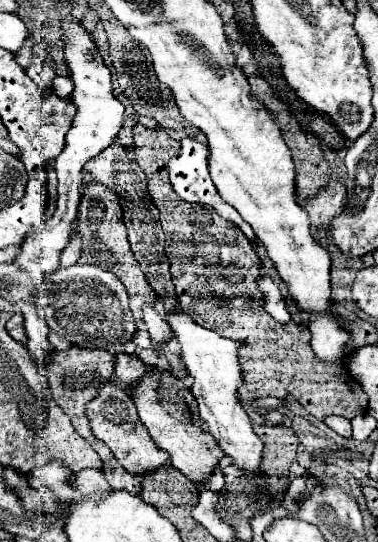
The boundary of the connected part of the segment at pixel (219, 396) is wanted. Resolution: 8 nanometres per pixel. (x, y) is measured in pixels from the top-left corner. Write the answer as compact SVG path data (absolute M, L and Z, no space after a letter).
M177 309L175 313L167 313L165 321L171 325L181 345L181 359L189 375L193 377L191 393L197 399L199 415L207 423L209 433L217 439L219 447L225 451L225 455L231 457L231 461L237 467L251 471L251 473L259 473L263 441L255 435L251 427L251 419L239 401L239 387L243 385L243 373L239 367L237 351L243 347L243 343L233 341L233 339L223 339L215 331L201 327L189 315L185 315L183 309Z

